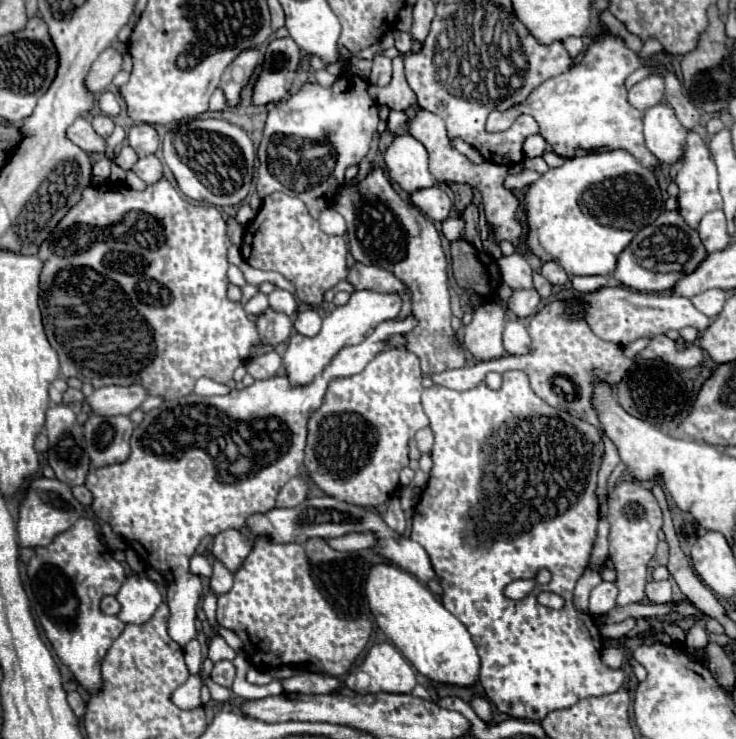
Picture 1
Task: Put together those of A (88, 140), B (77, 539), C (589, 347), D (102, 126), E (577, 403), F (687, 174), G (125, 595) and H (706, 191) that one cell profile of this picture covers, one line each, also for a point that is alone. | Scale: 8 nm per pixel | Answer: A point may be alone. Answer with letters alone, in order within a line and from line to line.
A
B
C E
D
F H
G

